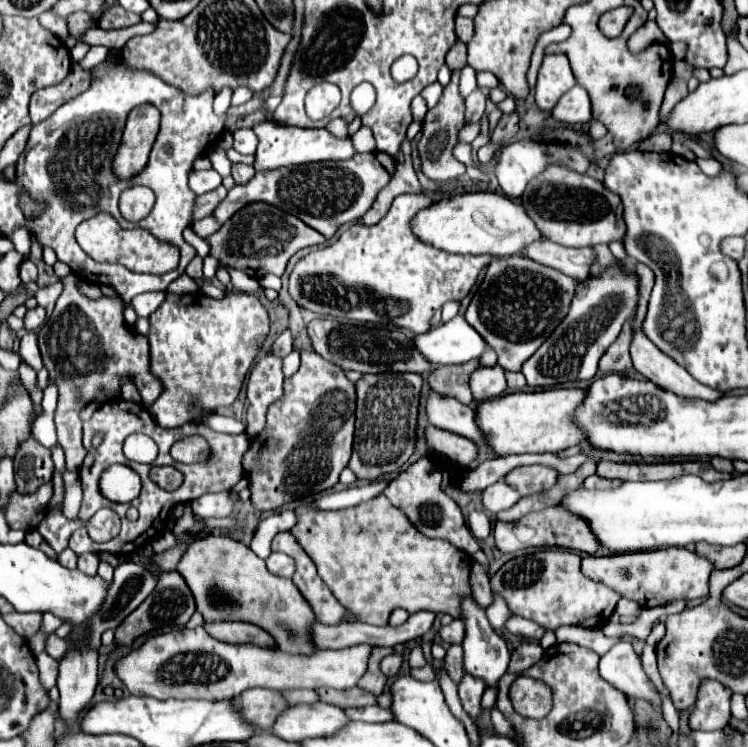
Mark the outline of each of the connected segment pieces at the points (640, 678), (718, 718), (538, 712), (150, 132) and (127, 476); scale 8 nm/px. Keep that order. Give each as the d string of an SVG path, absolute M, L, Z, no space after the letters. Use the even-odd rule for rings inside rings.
M622 639L600 657L600 675L622 693L646 699L654 707L662 707L658 691L646 677L640 657L634 653L628 639Z
M704 679L698 687L694 709L688 717L692 731L722 729L730 719L730 695L732 691L714 679Z
M520 675L510 685L510 701L522 717L542 719L552 709L552 689L538 679Z
M140 105L128 115L122 145L114 157L114 173L118 177L128 179L146 167L158 127L160 113L152 105Z
M110 465L106 473L100 475L100 493L110 501L128 503L140 493L140 477L126 465Z

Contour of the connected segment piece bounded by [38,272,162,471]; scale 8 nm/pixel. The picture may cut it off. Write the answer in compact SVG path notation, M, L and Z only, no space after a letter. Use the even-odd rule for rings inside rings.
M73 272L61 278L63 291L56 301L56 307L38 331L38 343L44 357L44 367L60 389L56 409L56 431L58 443L66 455L66 469L76 471L86 455L82 447L82 421L80 421L80 399L92 399L104 387L108 399L118 397L120 377L128 375L136 379L140 397L146 405L158 399L162 385L150 373L150 349L148 339L134 333L124 323L124 301L120 297L102 296L97 300L83 297L77 290L79 277Z

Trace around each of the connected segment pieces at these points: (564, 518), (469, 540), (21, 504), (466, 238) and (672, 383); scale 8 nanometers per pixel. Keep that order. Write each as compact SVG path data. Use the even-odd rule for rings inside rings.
M562 507L534 511L514 523L496 521L494 539L496 539L496 547L502 553L512 553L529 547L562 547L562 549L574 549L578 553L588 553L588 555L594 555L596 551L600 551L598 543L594 543L594 537L586 527L586 521L582 521L580 517L574 517Z
M422 457L416 463L412 463L406 471L402 471L396 479L392 479L384 495L390 499L394 507L398 507L410 519L410 523L420 533L424 533L426 537L446 539L452 545L456 545L460 551L474 555L476 551L480 551L480 543L474 539L470 529L466 529L466 523L458 505L452 501L452 497L448 497L442 491L440 483L442 483L442 473L432 465L428 457Z
M40 485L36 493L32 495L20 495L20 493L10 493L8 503L6 503L6 521L10 529L22 529L22 531L32 531L38 527L42 517L46 515L46 503L52 497L52 485Z
M492 191L460 193L450 199L436 201L418 211L410 221L410 227L418 241L458 255L486 253L496 257L510 257L522 253L524 245L530 245L530 241L540 237L538 227L534 221L530 221L520 203L514 203L506 195Z
M640 329L632 331L630 355L634 369L666 391L672 391L680 397L694 397L706 401L716 401L718 397L722 397L722 393L714 391L712 387L698 383L684 367L674 363L672 357L666 357L662 351L658 351L656 345L650 343Z

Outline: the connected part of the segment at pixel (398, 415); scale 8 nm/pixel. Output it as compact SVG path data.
M366 373L356 381L356 433L348 467L358 479L376 481L376 477L396 473L414 453L420 389L418 373Z

